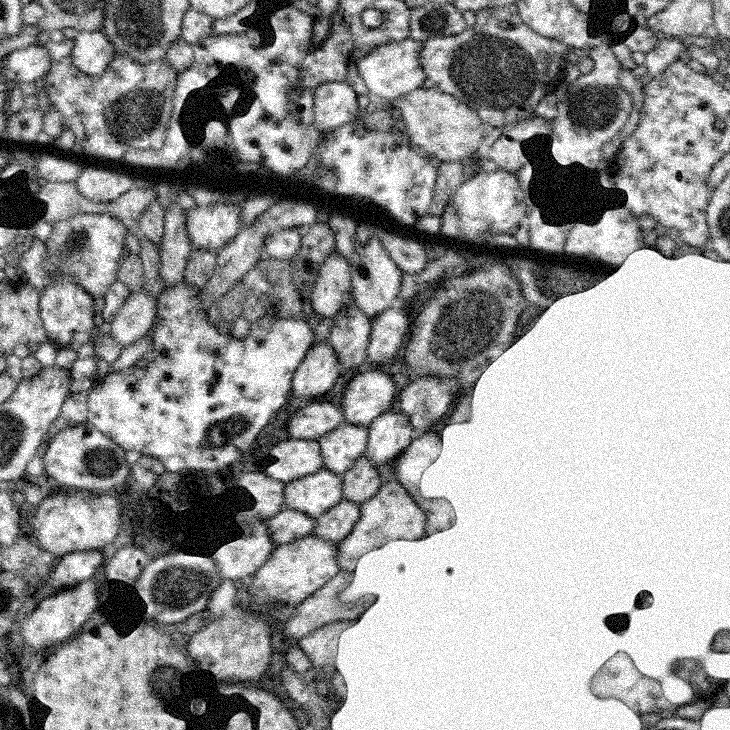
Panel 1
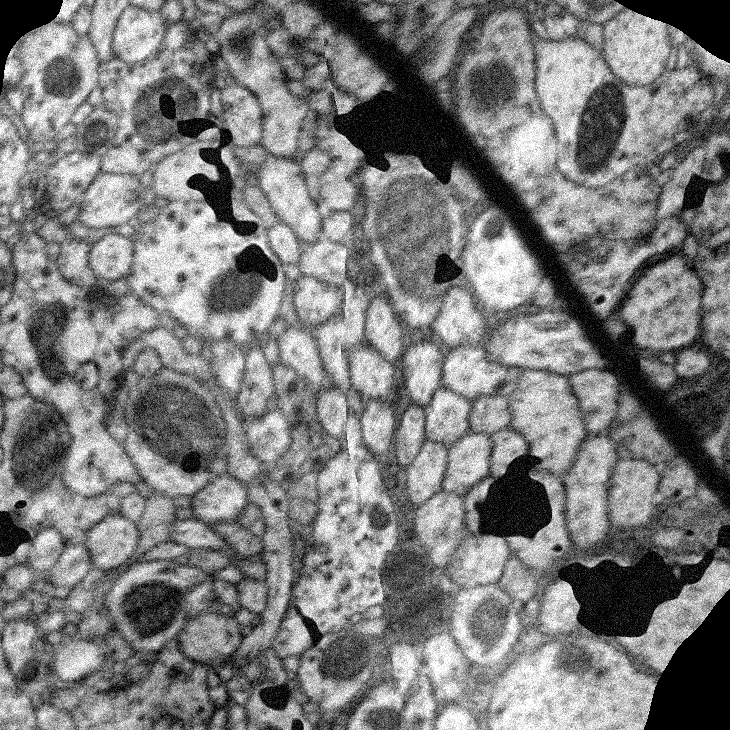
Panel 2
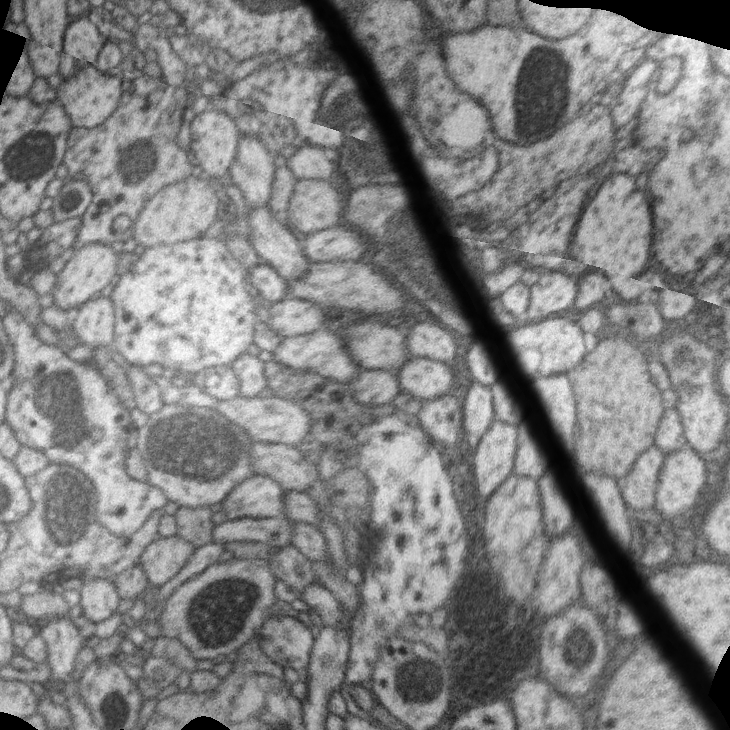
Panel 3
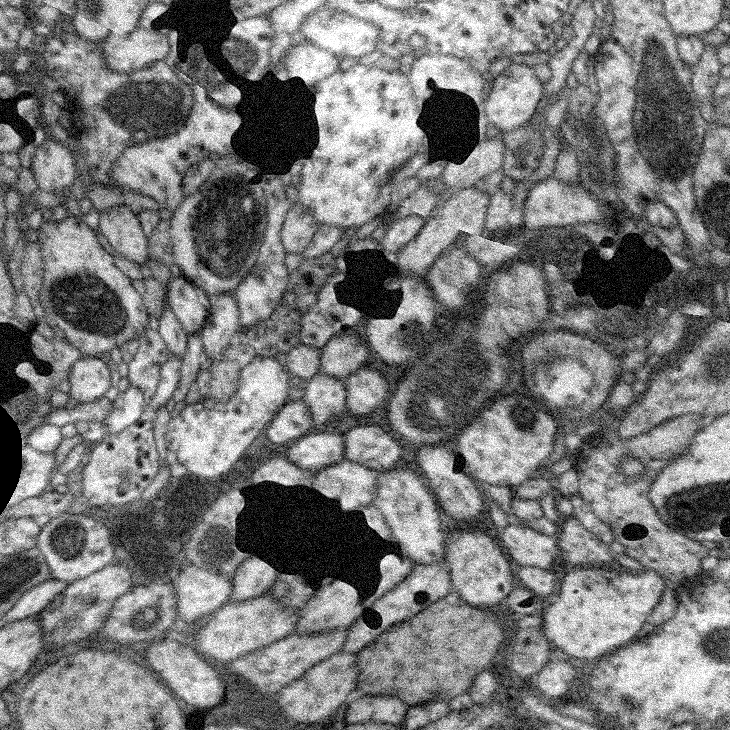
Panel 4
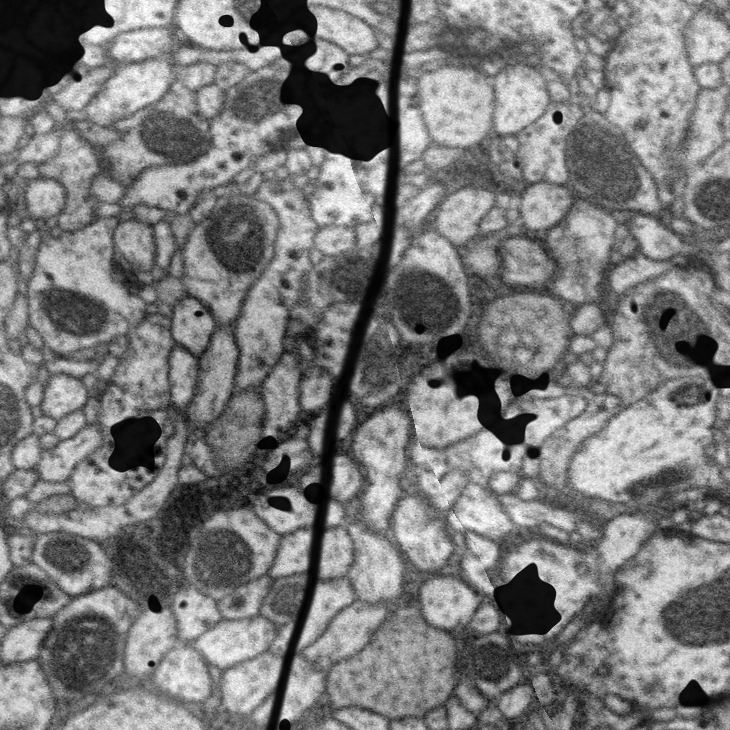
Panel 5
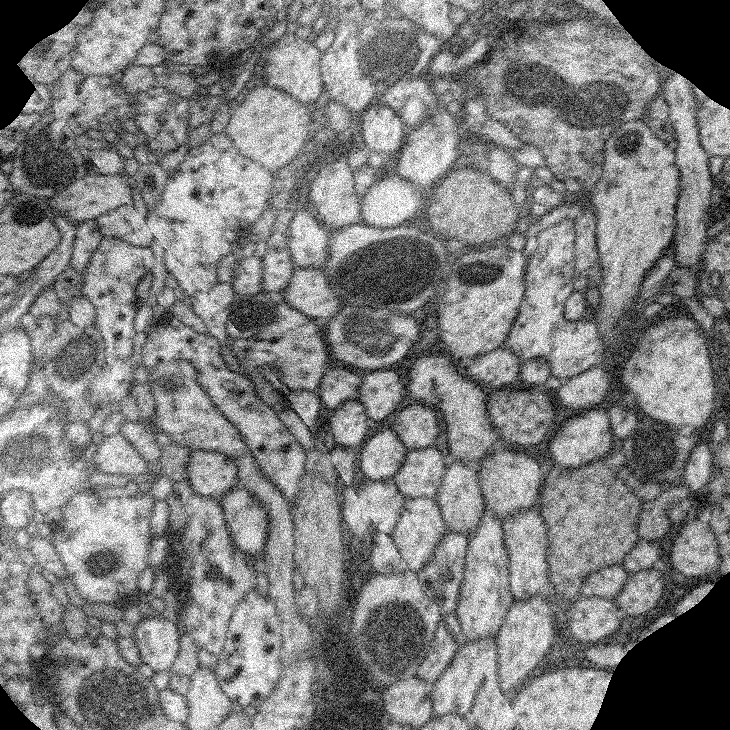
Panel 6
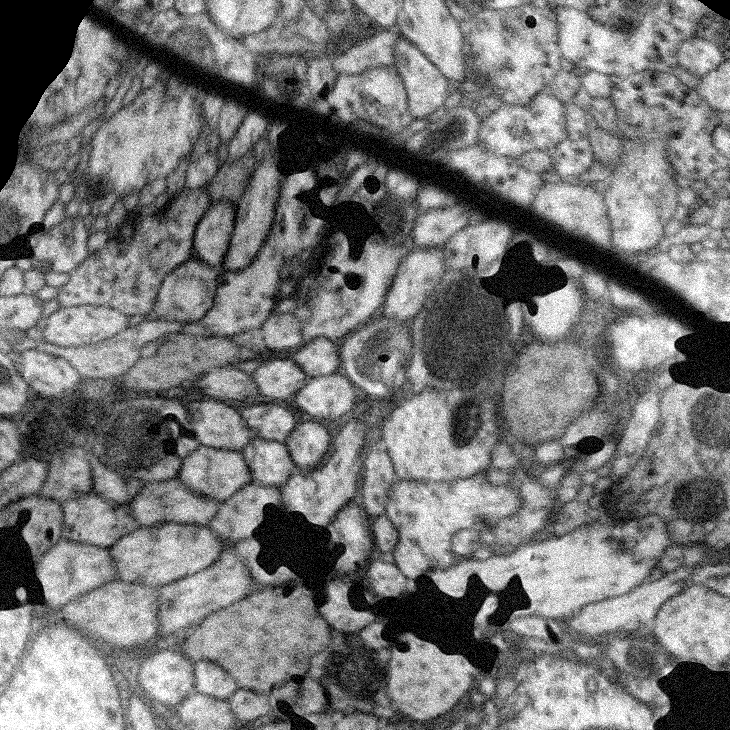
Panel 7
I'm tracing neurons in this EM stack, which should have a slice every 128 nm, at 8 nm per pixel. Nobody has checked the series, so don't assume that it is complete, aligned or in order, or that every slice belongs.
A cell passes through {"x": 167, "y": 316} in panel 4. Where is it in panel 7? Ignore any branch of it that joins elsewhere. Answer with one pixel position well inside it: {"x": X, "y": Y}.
{"x": 186, "y": 296}

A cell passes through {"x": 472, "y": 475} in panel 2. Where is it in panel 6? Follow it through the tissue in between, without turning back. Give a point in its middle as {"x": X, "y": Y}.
{"x": 421, "y": 526}

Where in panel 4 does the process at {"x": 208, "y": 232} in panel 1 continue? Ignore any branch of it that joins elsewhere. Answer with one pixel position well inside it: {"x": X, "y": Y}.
{"x": 191, "y": 306}

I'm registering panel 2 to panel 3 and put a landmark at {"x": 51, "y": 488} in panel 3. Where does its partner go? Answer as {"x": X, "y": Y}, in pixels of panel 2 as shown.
{"x": 33, "y": 423}

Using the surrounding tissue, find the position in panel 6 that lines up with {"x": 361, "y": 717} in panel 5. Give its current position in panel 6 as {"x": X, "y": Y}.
{"x": 595, "y": 579}

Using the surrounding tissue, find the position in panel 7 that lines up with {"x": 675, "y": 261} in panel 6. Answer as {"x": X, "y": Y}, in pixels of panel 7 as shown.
{"x": 533, "y": 631}

